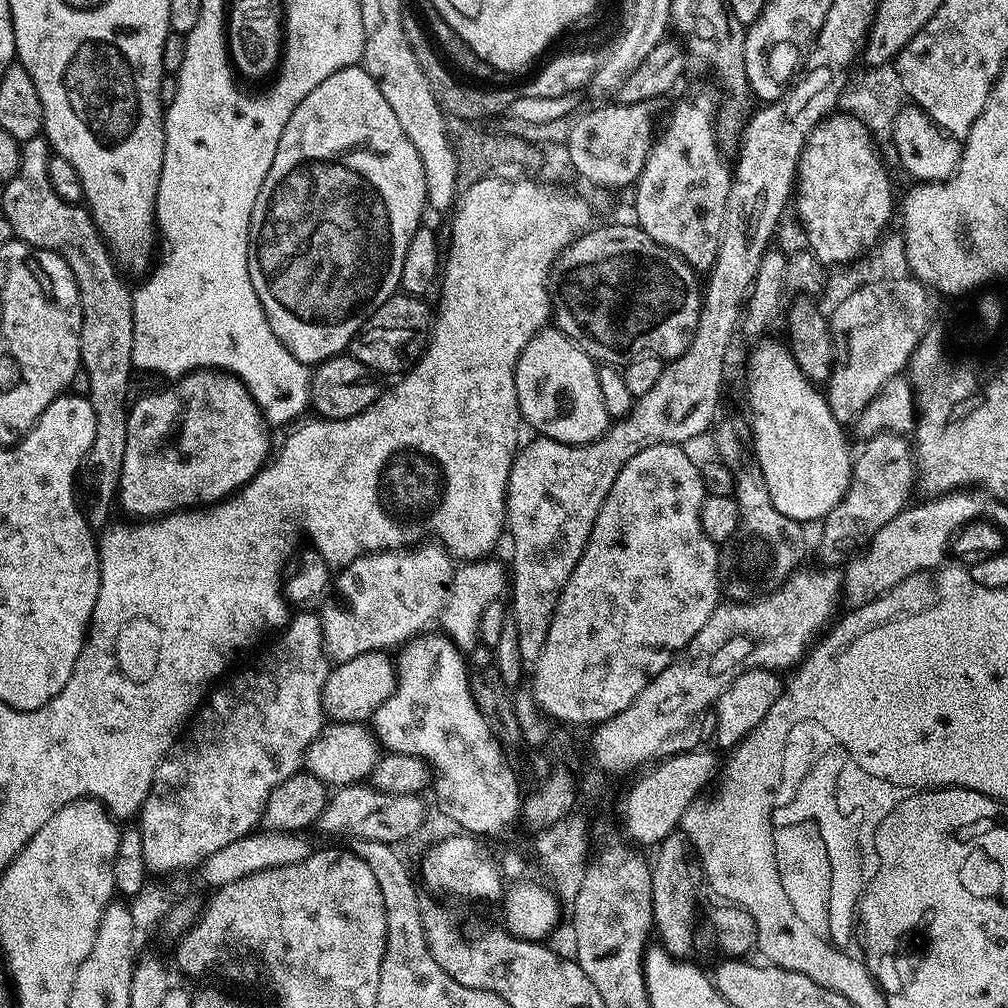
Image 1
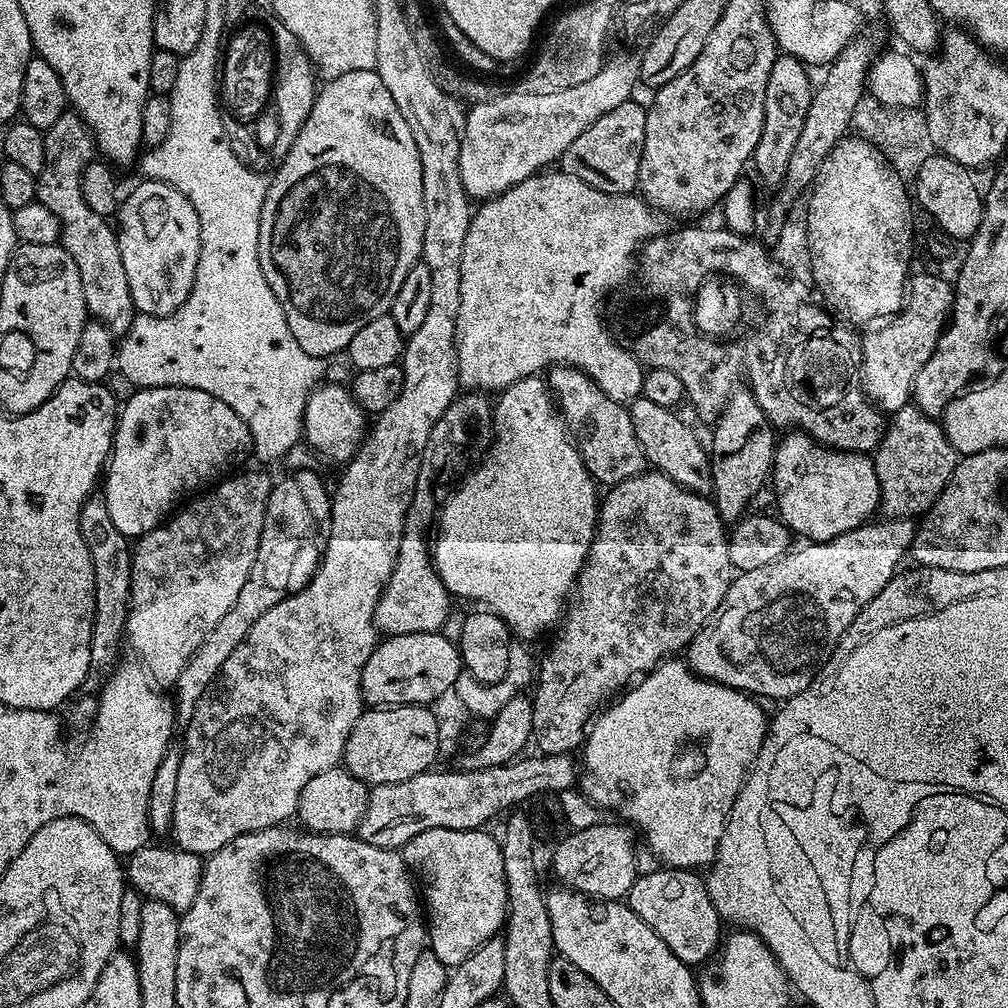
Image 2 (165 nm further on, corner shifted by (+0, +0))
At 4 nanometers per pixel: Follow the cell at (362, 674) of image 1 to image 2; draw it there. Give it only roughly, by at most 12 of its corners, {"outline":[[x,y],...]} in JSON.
{"outline":[[443,631],[389,636],[362,670],[368,706],[431,705],[456,687]]}

